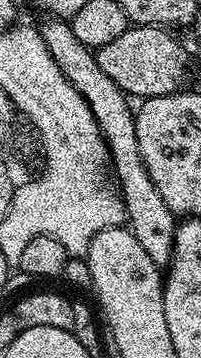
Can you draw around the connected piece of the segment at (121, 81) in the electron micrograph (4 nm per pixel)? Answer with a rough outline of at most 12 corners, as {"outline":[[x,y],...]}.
{"outline":[[130,25],[96,47],[137,100],[182,89],[185,50],[168,29]]}

